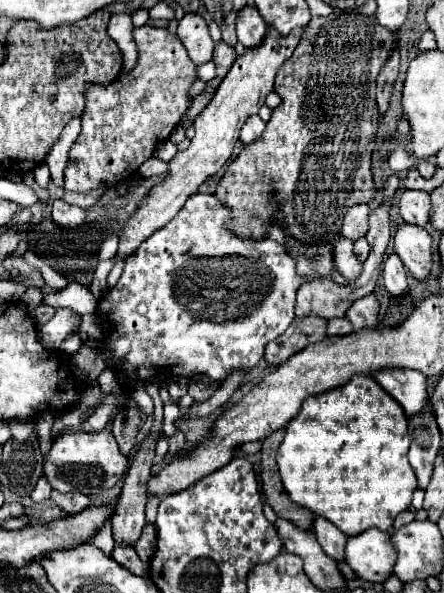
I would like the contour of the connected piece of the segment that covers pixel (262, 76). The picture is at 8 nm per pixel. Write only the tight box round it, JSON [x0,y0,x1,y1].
[117,27,304,259]

